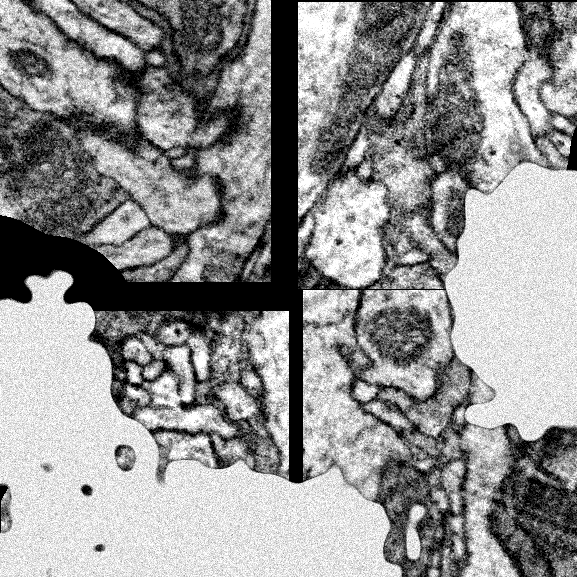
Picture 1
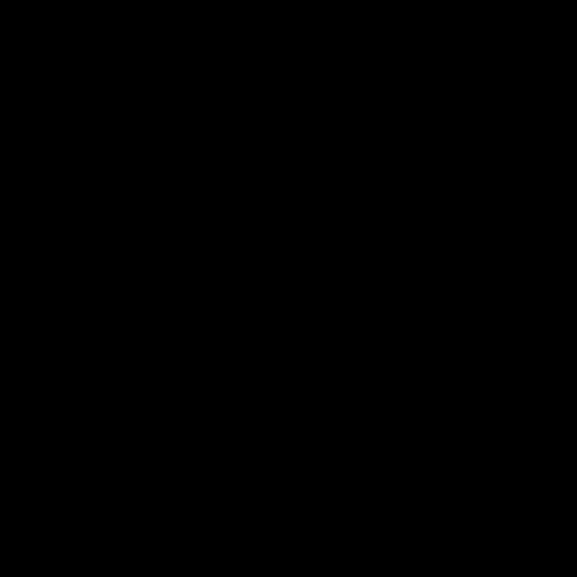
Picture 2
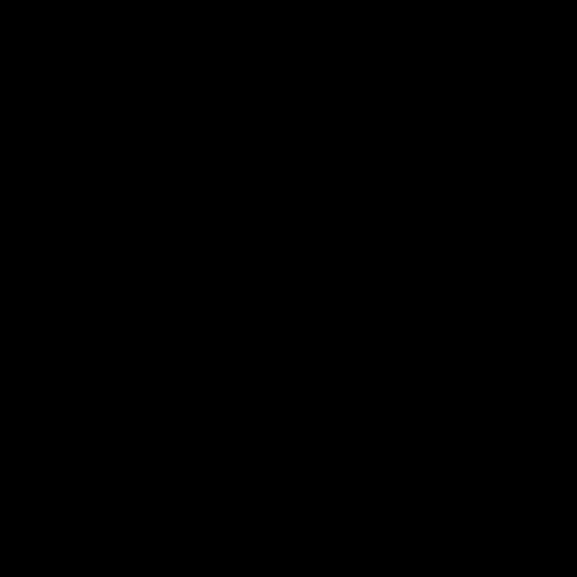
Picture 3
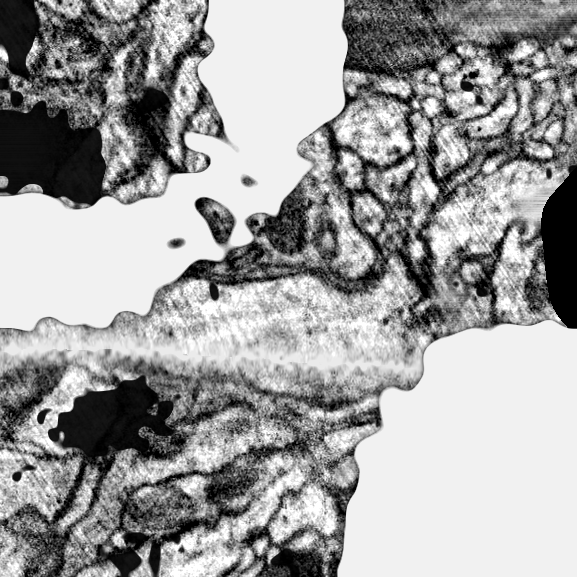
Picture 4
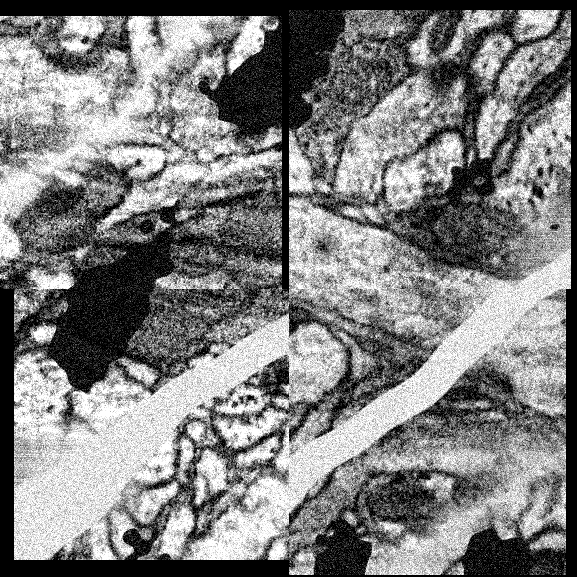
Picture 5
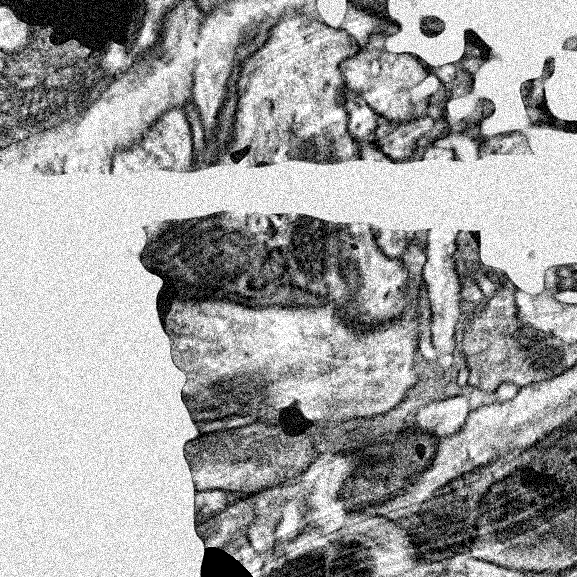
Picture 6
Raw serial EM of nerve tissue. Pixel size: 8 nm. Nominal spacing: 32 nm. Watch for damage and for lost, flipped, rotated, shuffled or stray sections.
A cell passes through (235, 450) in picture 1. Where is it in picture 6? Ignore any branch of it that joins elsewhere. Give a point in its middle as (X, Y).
(394, 142)

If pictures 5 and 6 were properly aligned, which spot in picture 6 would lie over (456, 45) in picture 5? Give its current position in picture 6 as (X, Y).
(145, 40)

